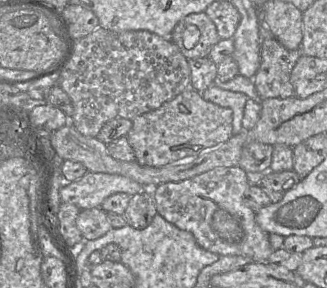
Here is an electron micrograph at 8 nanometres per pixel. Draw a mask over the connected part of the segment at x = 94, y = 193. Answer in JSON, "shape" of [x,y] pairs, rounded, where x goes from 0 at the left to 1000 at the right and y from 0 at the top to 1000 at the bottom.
{"shape":[[[269,594],[239,625],[199,632],[183,660],[183,694],[263,729],[306,722],[312,701],[346,674],[407,681],[440,656],[422,632],[370,608]]]}

